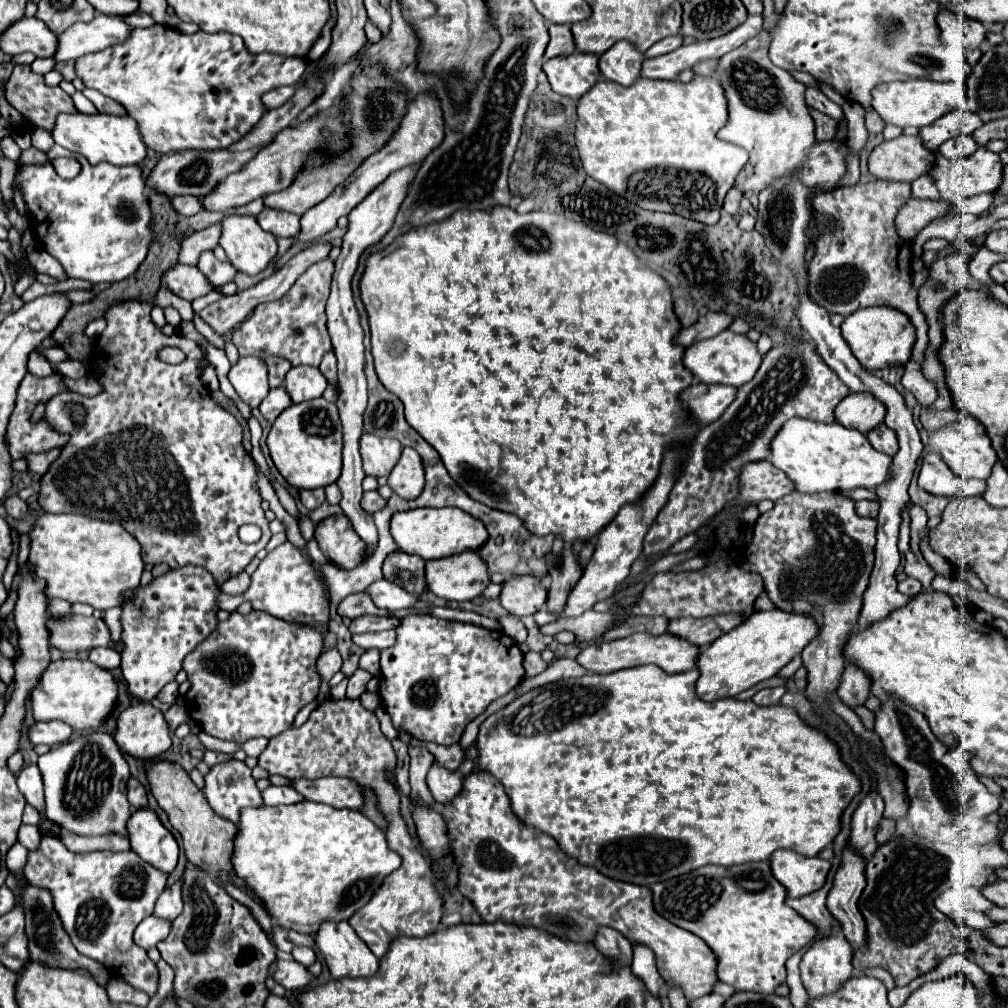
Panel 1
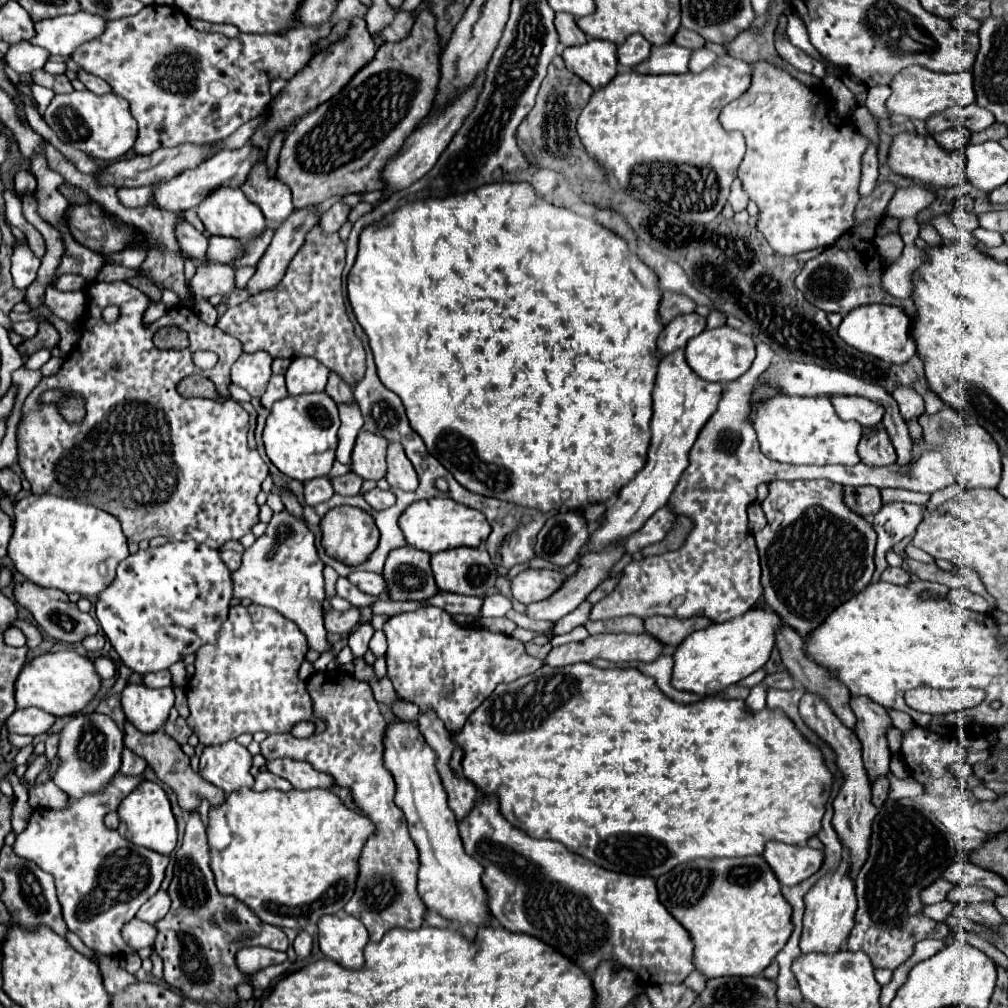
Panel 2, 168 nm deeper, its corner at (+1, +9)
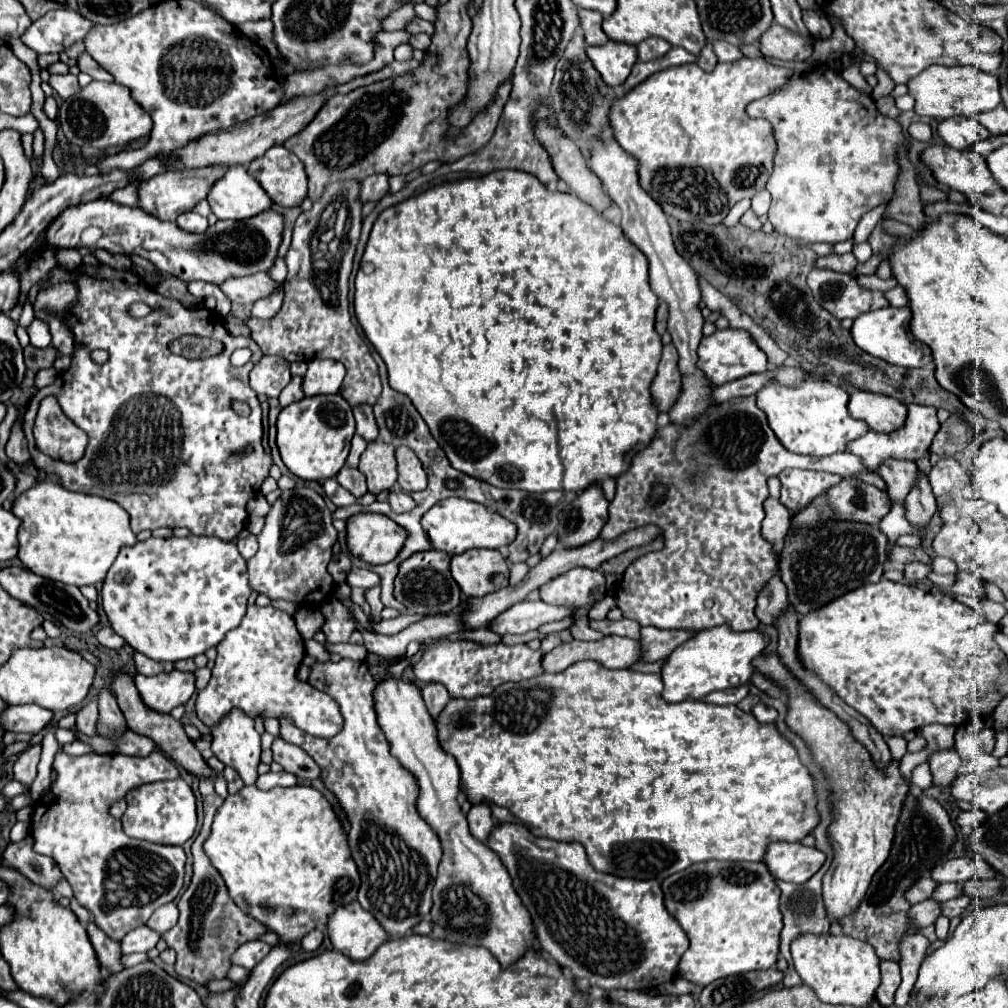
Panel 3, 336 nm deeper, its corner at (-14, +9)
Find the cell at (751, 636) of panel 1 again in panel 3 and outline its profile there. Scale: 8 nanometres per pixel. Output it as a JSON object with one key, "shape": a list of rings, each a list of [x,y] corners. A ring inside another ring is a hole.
{"shape":[[[729,627],[697,631],[683,645],[675,647],[675,651],[671,651],[671,655],[665,659],[661,667],[661,681],[663,681],[661,697],[669,703],[685,699],[703,699],[711,691],[737,687],[737,679],[741,685],[747,683],[749,677],[755,673],[751,661],[763,653],[767,641],[769,639],[757,631],[735,633]]]}

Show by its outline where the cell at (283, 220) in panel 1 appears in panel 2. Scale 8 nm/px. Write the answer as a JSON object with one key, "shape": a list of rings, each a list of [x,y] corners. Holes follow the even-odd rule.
{"shape":[[[260,161],[256,165],[256,171],[252,171],[252,175],[244,183],[242,191],[248,197],[248,201],[252,201],[254,205],[260,207],[260,211],[266,219],[284,221],[294,211],[288,187],[284,183],[268,177],[264,161]]]}

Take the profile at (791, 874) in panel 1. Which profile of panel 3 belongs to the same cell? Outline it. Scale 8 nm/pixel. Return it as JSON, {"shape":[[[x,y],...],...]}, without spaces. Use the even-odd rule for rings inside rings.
{"shape":[[[769,843],[765,849],[763,863],[767,865],[769,873],[779,881],[789,883],[805,883],[821,869],[825,861],[825,853],[817,851],[815,847],[805,847],[801,843]]]}

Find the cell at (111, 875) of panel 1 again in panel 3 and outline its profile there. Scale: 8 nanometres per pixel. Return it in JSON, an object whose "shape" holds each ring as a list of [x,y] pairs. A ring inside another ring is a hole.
{"shape":[[[63,747],[55,753],[53,769],[57,773],[51,789],[35,803],[33,817],[31,817],[31,833],[35,837],[35,851],[55,859],[63,877],[71,883],[75,899],[89,909],[93,921],[99,929],[103,929],[111,939],[119,941],[127,931],[145,925],[147,919],[155,909],[165,903],[171,903],[181,887],[183,887],[183,873],[185,873],[185,853],[179,845],[159,845],[151,841],[131,839],[123,833],[119,819],[109,815],[109,805],[115,799],[123,799],[125,793],[137,785],[163,781],[163,779],[177,779],[179,771],[175,763],[161,751],[155,751],[147,757],[129,757],[121,753],[113,755],[99,755],[89,753],[81,757],[67,755]]]}

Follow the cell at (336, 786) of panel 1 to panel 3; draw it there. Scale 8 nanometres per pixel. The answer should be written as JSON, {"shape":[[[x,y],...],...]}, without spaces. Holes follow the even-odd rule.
{"shape":[[[281,735],[275,737],[271,751],[273,751],[273,761],[279,763],[285,771],[297,775],[299,779],[309,779],[309,781],[319,779],[317,763],[305,751],[301,751],[301,747],[287,743]]]}

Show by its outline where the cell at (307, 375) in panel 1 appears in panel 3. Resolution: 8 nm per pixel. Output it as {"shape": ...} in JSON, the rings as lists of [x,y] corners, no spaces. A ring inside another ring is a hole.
{"shape":[[[313,359],[303,377],[303,391],[307,397],[337,393],[345,377],[345,367],[331,359]]]}

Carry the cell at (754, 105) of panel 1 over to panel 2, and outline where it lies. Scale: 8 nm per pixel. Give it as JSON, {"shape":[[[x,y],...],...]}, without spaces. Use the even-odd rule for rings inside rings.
{"shape":[[[752,63],[752,83],[746,89],[744,95],[740,95],[736,101],[728,103],[722,113],[720,113],[720,123],[726,131],[740,131],[746,139],[746,155],[742,165],[738,167],[738,177],[744,185],[744,191],[748,193],[748,197],[752,201],[758,203],[760,207],[760,221],[758,221],[758,229],[760,233],[766,237],[766,241],[770,243],[770,247],[778,253],[778,255],[794,255],[800,251],[810,251],[810,249],[820,249],[820,247],[828,247],[832,245],[840,233],[848,231],[852,227],[852,219],[854,219],[854,207],[858,203],[858,179],[860,179],[860,157],[868,145],[868,139],[858,133],[856,125],[852,119],[842,119],[836,115],[832,97],[822,100],[820,93],[814,93],[810,87],[806,87],[802,81],[798,81],[796,77],[792,77],[788,71],[772,65],[772,63]]]}

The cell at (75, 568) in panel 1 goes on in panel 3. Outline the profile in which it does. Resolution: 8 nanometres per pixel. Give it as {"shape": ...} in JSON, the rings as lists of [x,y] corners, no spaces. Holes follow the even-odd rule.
{"shape":[[[41,481],[15,497],[11,513],[21,519],[17,535],[21,563],[37,575],[75,587],[103,583],[119,549],[137,541],[121,505],[97,495],[67,491],[49,481]]]}

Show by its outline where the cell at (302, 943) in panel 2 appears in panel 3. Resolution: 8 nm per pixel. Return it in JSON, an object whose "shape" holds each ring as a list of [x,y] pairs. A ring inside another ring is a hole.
{"shape":[[[315,929],[315,931],[311,931],[311,933],[307,933],[307,935],[303,937],[301,945],[303,945],[305,951],[315,951],[315,949],[321,945],[321,941],[323,941],[323,933]]]}

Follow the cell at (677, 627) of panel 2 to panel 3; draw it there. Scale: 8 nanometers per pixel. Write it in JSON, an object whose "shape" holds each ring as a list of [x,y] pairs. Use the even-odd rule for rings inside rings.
{"shape":[[[641,627],[641,661],[653,663],[667,657],[677,645],[685,643],[693,631],[659,631],[655,627]]]}

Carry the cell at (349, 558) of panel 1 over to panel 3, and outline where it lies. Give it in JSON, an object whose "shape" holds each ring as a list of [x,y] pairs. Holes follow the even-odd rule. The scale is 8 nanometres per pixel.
{"shape":[[[359,513],[347,521],[347,547],[369,565],[393,561],[407,537],[407,529],[379,513]]]}

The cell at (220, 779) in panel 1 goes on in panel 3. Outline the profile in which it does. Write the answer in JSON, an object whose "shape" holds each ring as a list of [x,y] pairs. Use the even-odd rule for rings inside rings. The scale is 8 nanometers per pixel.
{"shape":[[[231,709],[215,727],[211,727],[211,735],[213,735],[211,751],[215,753],[215,757],[225,765],[235,767],[245,785],[253,785],[257,779],[257,765],[261,755],[261,741],[259,741],[259,733],[253,727],[253,719],[245,711]]]}

